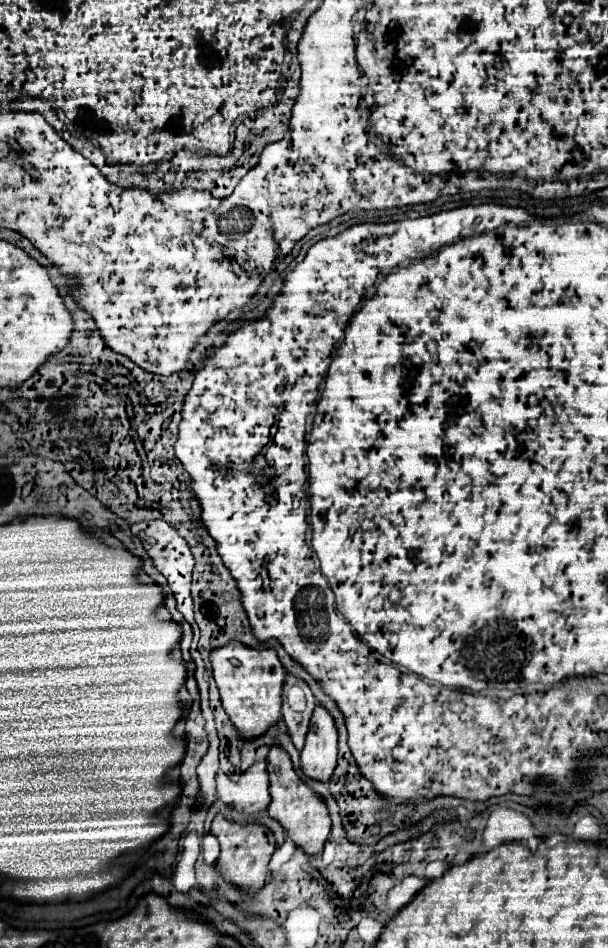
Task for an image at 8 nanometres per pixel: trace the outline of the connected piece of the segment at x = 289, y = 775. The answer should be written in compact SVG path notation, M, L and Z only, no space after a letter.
M273 747L269 757L269 793L271 793L271 803L269 803L269 817L279 821L279 825L285 829L287 837L291 837L291 841L301 847L307 855L317 855L323 851L323 845L329 839L331 833L331 817L327 813L327 805L323 799L319 799L301 779L299 775L293 771L293 765L289 761L289 755L281 749L281 747Z

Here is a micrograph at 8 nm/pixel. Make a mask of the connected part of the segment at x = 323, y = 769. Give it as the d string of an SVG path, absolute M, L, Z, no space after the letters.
M317 705L315 715L311 719L309 733L307 733L307 743L301 751L301 771L311 779L327 783L333 777L335 765L337 765L337 731L335 731L335 723L333 723L331 715L321 705Z

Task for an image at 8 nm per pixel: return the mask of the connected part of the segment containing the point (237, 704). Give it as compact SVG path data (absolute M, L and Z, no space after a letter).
M227 643L227 647L211 651L211 663L213 663L213 677L221 693L223 709L243 741L253 741L265 735L275 723L283 719L281 703L283 703L285 669L279 663L277 653L273 649L255 651L239 643Z

